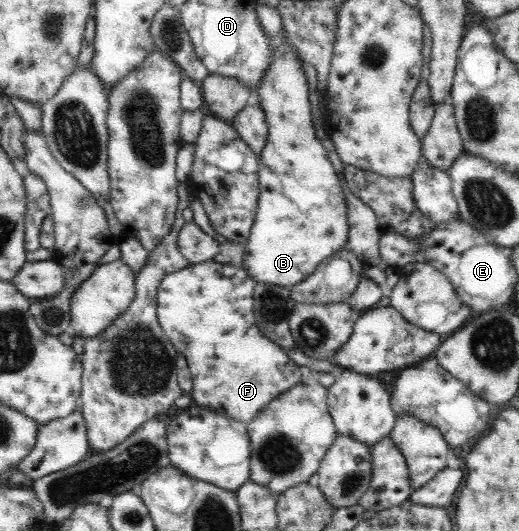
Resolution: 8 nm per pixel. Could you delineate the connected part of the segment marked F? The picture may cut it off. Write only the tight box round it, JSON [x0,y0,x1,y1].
[156,259,305,425]

